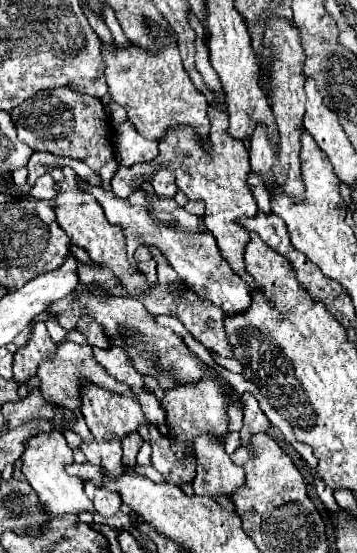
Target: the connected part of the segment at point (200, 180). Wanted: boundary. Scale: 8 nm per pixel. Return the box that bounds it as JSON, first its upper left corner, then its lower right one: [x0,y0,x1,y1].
[111,17,261,293]

